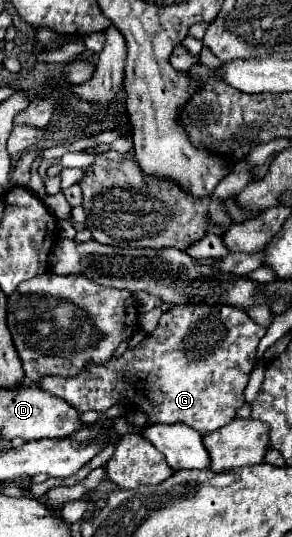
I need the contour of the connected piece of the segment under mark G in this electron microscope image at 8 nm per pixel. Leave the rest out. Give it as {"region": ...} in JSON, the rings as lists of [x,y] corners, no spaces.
{"region":[[[176,306],[164,312],[158,328],[150,336],[146,336],[136,348],[126,350],[122,358],[110,358],[100,366],[92,364],[82,374],[72,378],[42,378],[40,388],[66,400],[78,412],[106,412],[118,400],[126,400],[132,408],[146,412],[150,424],[182,422],[206,436],[212,430],[232,422],[236,410],[244,404],[244,388],[256,364],[254,352],[264,334],[264,326],[254,324],[254,320],[244,310],[234,306]]]}

